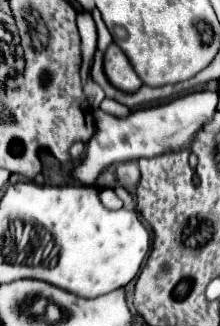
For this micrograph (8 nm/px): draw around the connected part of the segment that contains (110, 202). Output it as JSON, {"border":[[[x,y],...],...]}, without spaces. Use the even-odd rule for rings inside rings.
{"border":[[[112,189],[100,191],[100,199],[102,199],[104,207],[108,207],[108,209],[120,209],[122,207],[122,201],[116,197],[116,193]]]}

